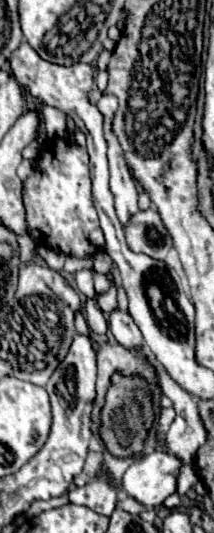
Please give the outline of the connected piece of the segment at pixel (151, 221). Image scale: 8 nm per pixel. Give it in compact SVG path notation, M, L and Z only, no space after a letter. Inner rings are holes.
M152 208L138 210L138 214L132 214L130 222L126 222L124 226L124 234L130 250L156 260L164 260L168 250L172 248L170 232L162 224L160 214Z

